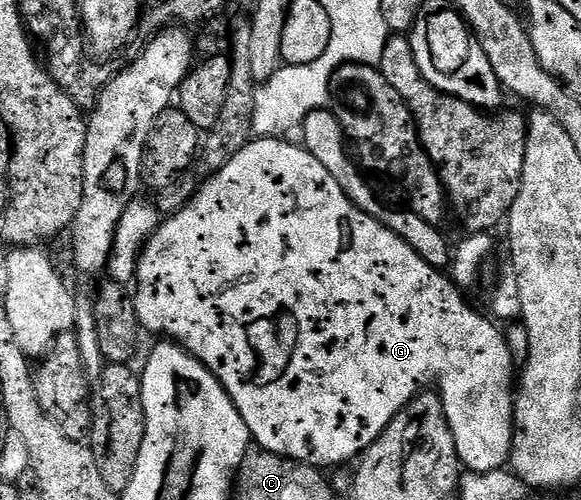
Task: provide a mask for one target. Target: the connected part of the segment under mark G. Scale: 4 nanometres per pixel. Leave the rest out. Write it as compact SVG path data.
M257 137L255 140L246 143L242 148L242 152L238 152L238 156L231 158L221 170L215 171L209 178L212 179L196 195L193 193L181 210L165 217L157 230L152 234L152 238L144 243L134 279L134 287L136 286L136 290L134 289L134 301L140 325L147 333L149 330L152 334L160 334L156 336L163 336L165 339L175 342L177 346L183 346L189 354L194 355L217 378L222 384L222 388L230 396L234 408L238 408L238 412L248 429L251 441L259 449L269 450L283 458L293 458L295 462L304 462L307 466L315 466L317 468L340 466L343 462L350 461L351 458L352 461L359 459L368 446L374 444L374 440L378 440L378 436L388 427L390 420L394 420L394 416L398 416L398 412L402 412L402 408L407 406L417 394L421 393L422 388L435 387L444 405L446 420L450 424L450 432L454 432L454 444L456 445L456 454L460 458L461 467L465 471L474 474L485 474L486 472L505 469L506 463L512 457L512 412L514 409L514 370L512 374L514 363L510 356L510 348L506 348L504 330L491 317L485 316L483 318L470 303L464 302L463 296L460 295L463 294L461 287L457 286L445 271L436 270L430 264L426 264L426 260L422 260L422 256L418 256L418 252L414 252L414 248L410 248L410 244L406 244L397 234L387 230L376 218L361 212L346 196L346 192L342 192L338 180L334 180L334 176L330 176L330 172L326 172L326 168L322 168L322 164L318 164L318 160L314 160L314 156L309 150L288 144L284 142L283 137Z

